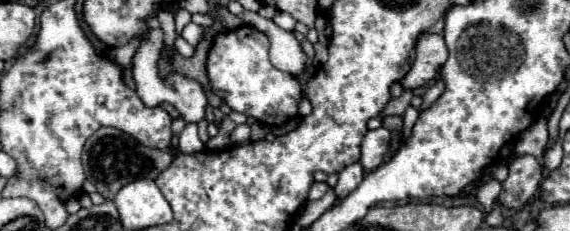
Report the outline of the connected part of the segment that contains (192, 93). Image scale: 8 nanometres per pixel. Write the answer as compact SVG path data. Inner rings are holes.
M161 28L149 30L147 42L143 42L139 46L139 50L133 58L133 78L137 82L137 94L139 94L141 102L145 106L159 106L163 102L173 104L185 122L195 122L195 124L201 122L205 118L205 106L207 106L207 96L205 96L203 88L199 86L199 82L189 80L179 74L171 74L167 78L161 78L159 70L157 70L157 62L161 58L161 48L163 48L163 30Z

